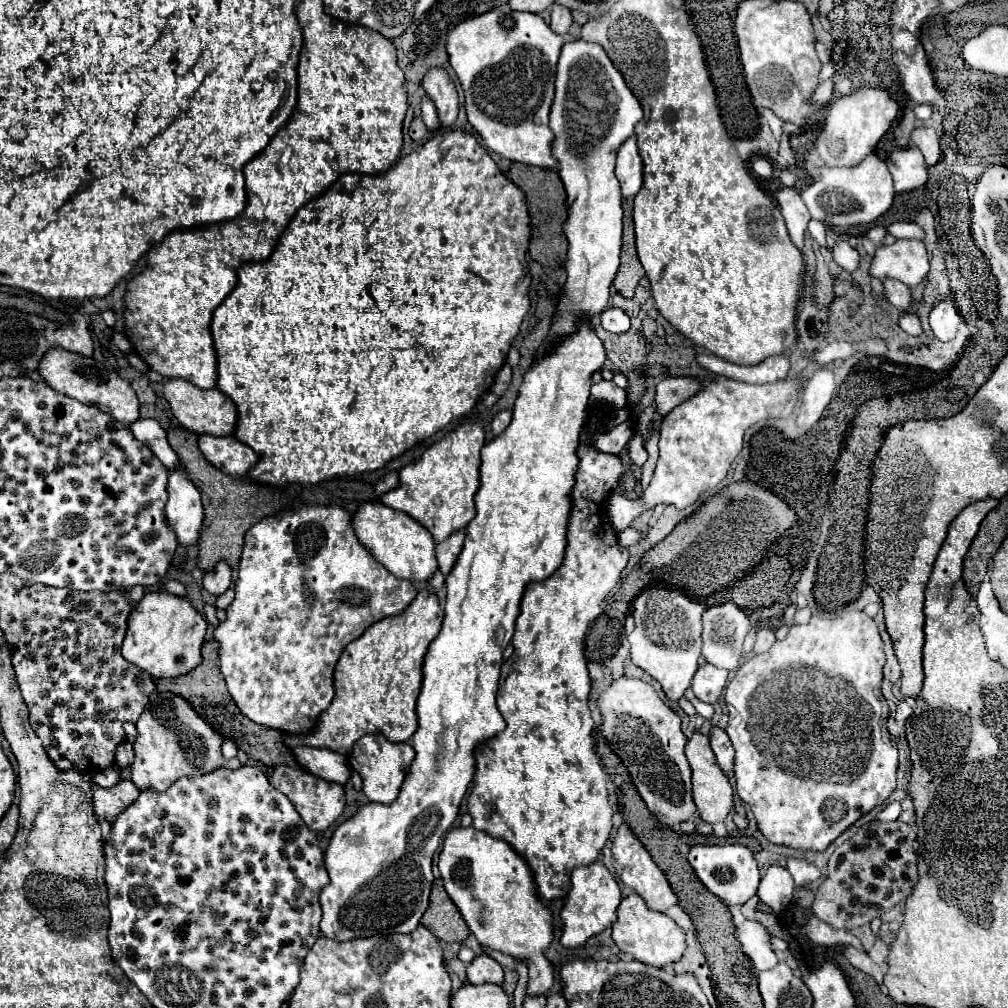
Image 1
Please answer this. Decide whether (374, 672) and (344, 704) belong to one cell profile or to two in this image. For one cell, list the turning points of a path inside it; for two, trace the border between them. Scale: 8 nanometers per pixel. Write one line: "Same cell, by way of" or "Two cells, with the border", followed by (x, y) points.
Same cell, by way of (377, 680), (356, 702)

